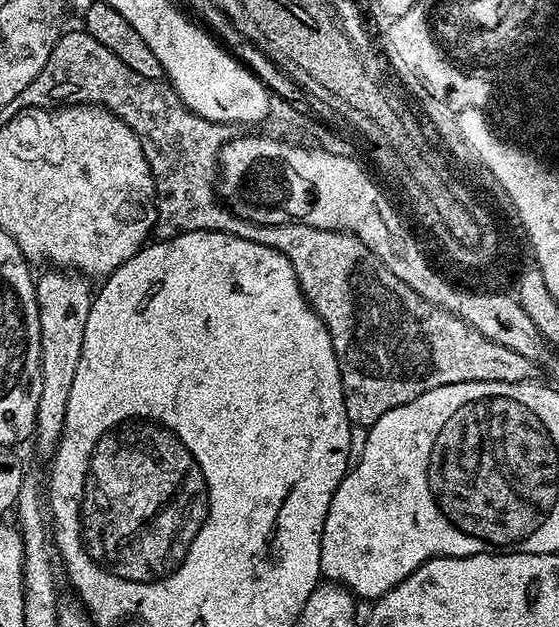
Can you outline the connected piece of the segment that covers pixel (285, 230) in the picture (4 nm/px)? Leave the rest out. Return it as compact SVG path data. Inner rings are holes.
M82 28L64 32L57 39L45 67L41 67L41 75L21 91L18 104L24 110L45 109L48 107L62 107L65 105L100 105L117 115L129 126L137 136L145 157L151 168L155 180L155 211L160 222L163 221L171 231L188 233L189 231L221 231L232 233L243 239L265 243L277 251L281 251L293 263L293 271L297 275L299 289L303 297L311 305L313 312L320 317L329 331L329 339L333 343L333 351L337 355L337 367L341 371L341 387L345 399L345 411L352 426L369 427L385 415L385 411L393 411L393 407L401 407L405 403L413 403L417 395L425 395L425 391L433 391L437 387L449 387L453 383L521 383L534 378L537 366L534 361L525 359L525 355L517 355L517 351L509 351L509 347L501 347L501 343L493 343L488 337L481 349L483 353L477 355L459 355L465 345L463 341L453 341L457 331L469 327L468 321L458 319L455 329L445 329L451 323L435 323L435 313L428 305L419 301L417 291L406 286L369 247L361 240L351 241L348 237L335 237L329 233L315 233L311 229L300 229L294 225L255 225L251 221L241 219L223 204L217 192L217 170L219 167L219 150L229 139L226 124L210 121L197 115L192 109L187 109L185 103L175 93L174 85L166 80L145 79L145 75L137 75L133 67L125 67L109 47L101 47L93 35L89 35ZM415 315L423 317L423 325L415 327ZM411 341L417 351L431 351L431 363L425 367L417 359L411 365Z

